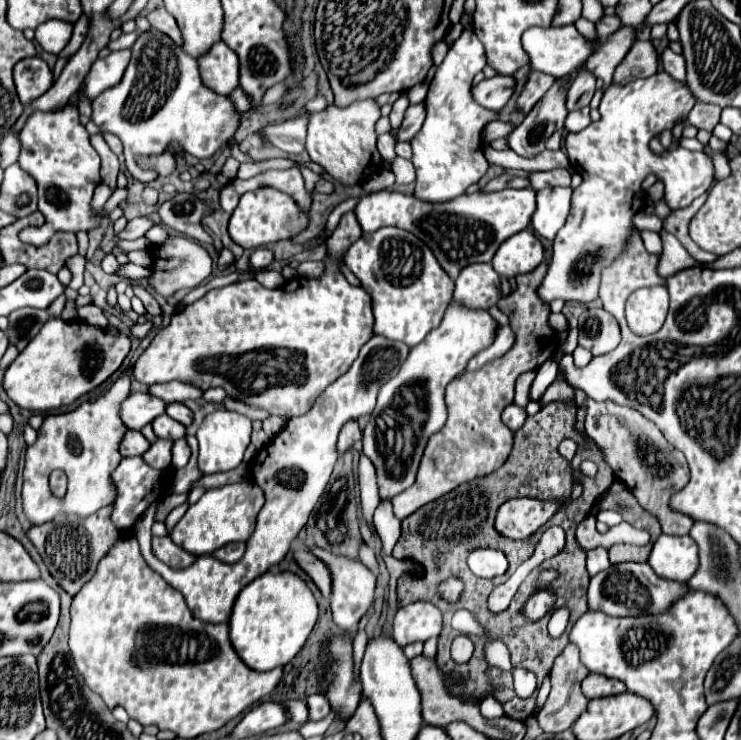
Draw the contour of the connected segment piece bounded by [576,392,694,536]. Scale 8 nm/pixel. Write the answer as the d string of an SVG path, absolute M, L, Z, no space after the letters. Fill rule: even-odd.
M576 392L576 404L588 406L588 414L586 414L586 422L584 422L586 432L588 432L588 436L594 438L594 442L602 450L602 456L604 456L606 464L612 468L614 478L622 480L626 484L626 488L638 498L640 506L646 512L650 512L654 518L658 518L664 534L672 534L672 536L688 534L694 522L688 516L670 512L670 506L668 506L670 496L674 492L682 490L690 478L690 470L688 470L684 454L678 452L676 448L672 448L666 442L666 438L662 436L662 432L658 430L658 426L654 422L650 422L648 418L644 418L634 408L620 406L616 402L596 402L596 400L590 402L590 398L582 392ZM650 448L654 448L654 460L646 462L644 456ZM640 452L644 452L644 456L640 456Z

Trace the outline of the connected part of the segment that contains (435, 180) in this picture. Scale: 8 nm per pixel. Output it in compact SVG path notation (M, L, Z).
M466 28L462 36L450 48L446 60L438 66L430 90L426 96L426 122L422 132L412 140L412 162L416 166L416 192L414 196L430 202L452 200L466 192L470 184L476 184L488 170L488 160L482 152L482 130L498 114L478 106L472 98L472 81L486 66L484 46L472 28Z

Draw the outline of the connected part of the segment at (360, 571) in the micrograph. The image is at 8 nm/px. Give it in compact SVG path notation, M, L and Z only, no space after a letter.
M310 548L310 554L314 554L318 560L326 564L332 578L332 596L330 596L330 608L332 616L338 628L344 632L356 632L358 620L372 608L374 604L374 588L376 588L376 574L368 570L360 560L352 560L346 556L332 554L322 548Z

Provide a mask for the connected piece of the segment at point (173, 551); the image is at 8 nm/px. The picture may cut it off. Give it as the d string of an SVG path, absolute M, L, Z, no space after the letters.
M154 536L152 538L152 552L158 560L162 560L166 566L178 570L178 568L188 568L196 558L188 552L184 552L182 548L178 548L170 536L164 536L164 538L158 538Z

